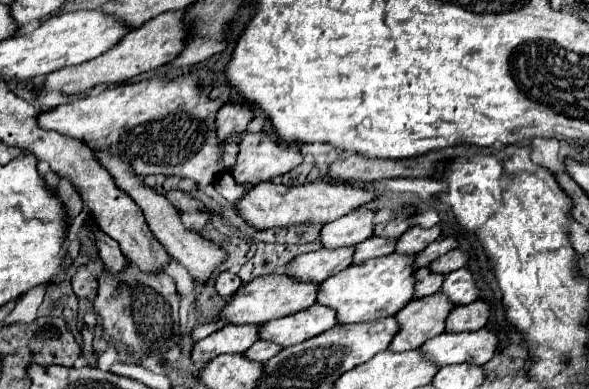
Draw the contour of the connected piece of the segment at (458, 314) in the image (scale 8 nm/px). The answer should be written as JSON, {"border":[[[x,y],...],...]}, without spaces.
{"border":[[[472,302],[466,306],[456,306],[446,318],[446,332],[474,332],[480,330],[488,320],[488,304]]]}

